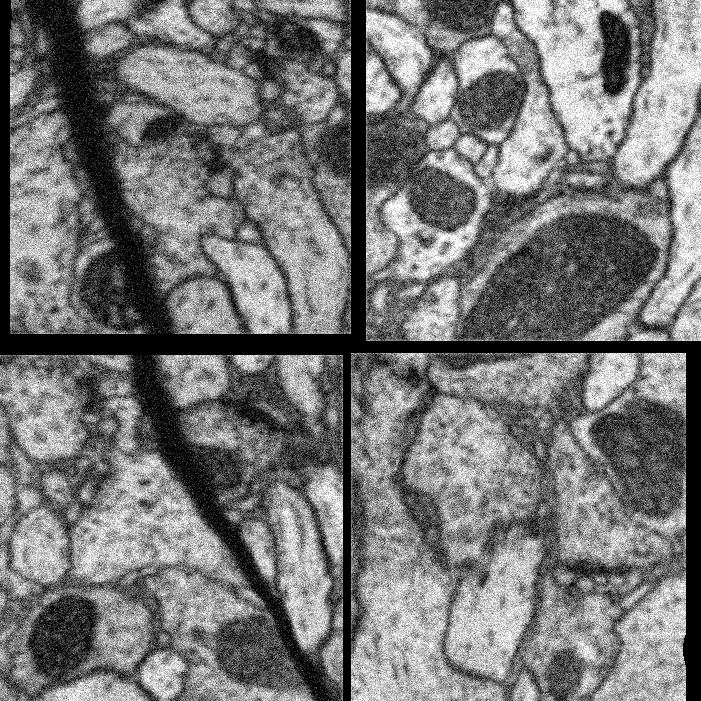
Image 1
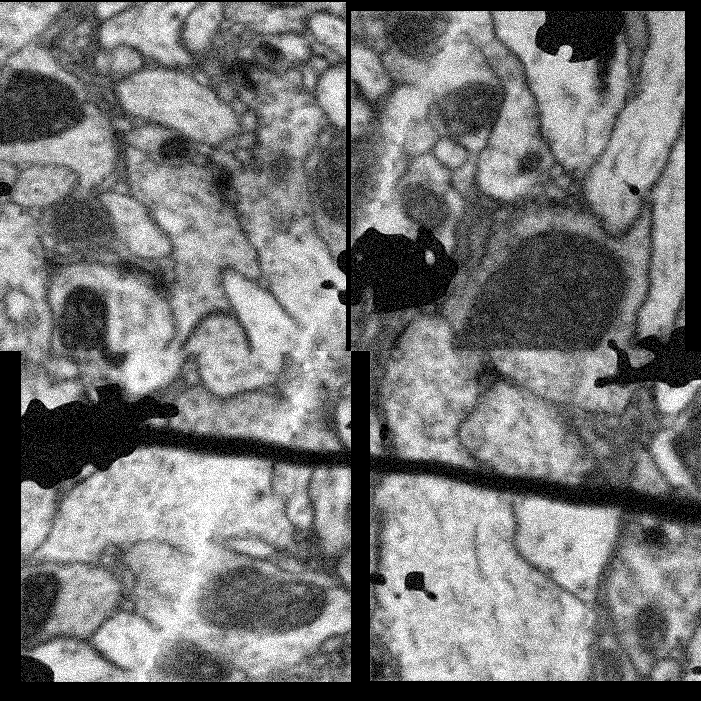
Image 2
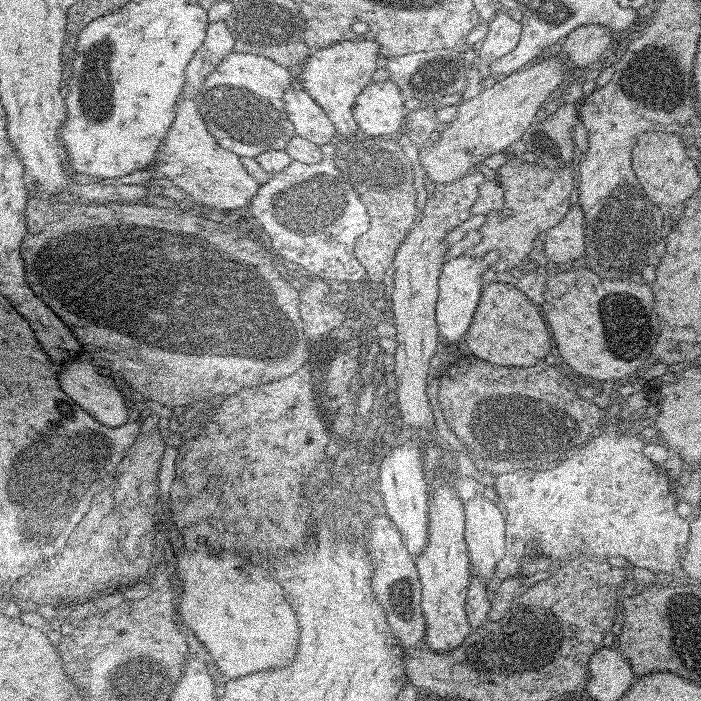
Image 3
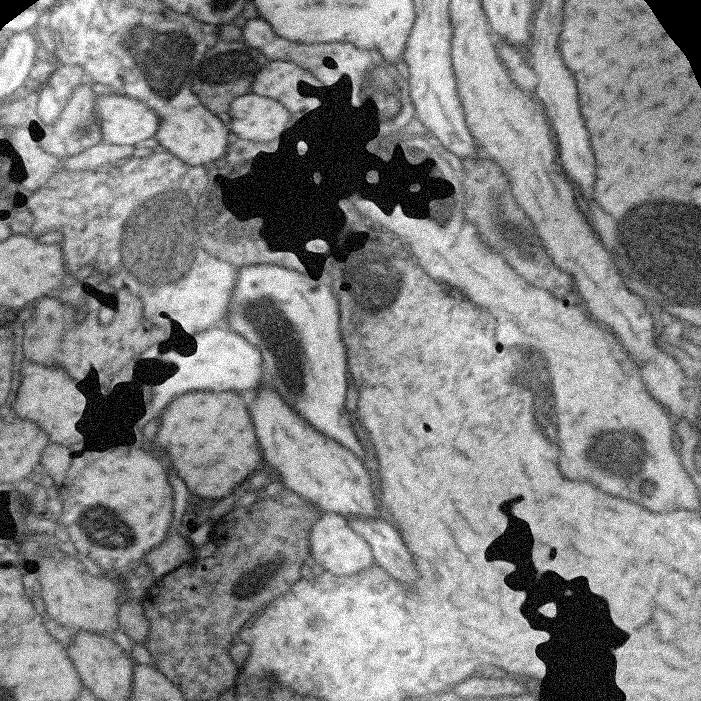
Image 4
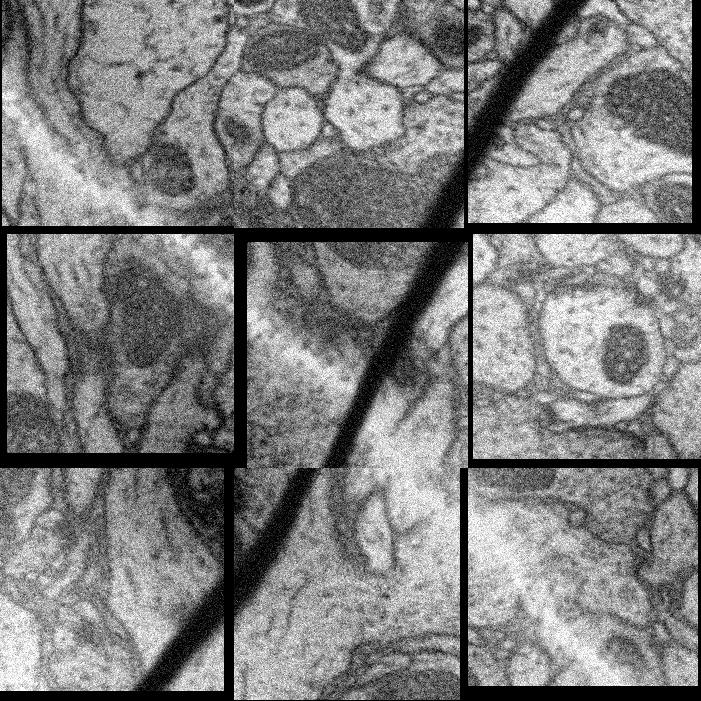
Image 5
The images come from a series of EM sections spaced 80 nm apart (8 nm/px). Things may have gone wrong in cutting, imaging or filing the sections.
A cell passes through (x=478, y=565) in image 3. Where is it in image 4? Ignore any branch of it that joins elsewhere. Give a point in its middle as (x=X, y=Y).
(x=334, y=546)

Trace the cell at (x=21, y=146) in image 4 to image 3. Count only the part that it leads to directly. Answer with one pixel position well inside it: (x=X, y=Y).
(x=504, y=36)

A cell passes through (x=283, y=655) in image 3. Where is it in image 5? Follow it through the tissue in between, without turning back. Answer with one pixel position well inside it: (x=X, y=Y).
(x=168, y=590)

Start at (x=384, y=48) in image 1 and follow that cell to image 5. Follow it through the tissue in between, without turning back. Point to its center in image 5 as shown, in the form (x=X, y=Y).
(x=405, y=61)

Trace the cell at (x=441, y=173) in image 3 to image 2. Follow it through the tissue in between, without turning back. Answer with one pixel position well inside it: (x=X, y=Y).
(x=172, y=99)

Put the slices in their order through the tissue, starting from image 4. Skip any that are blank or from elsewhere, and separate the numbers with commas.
4, 5, 2, 1, 3

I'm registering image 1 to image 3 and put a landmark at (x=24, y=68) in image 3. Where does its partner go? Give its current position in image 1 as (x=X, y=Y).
(x=688, y=43)

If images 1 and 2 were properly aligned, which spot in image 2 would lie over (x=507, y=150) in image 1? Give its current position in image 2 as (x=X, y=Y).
(x=489, y=161)

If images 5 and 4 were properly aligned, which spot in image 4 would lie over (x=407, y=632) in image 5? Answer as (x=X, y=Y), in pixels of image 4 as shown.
(x=441, y=667)

